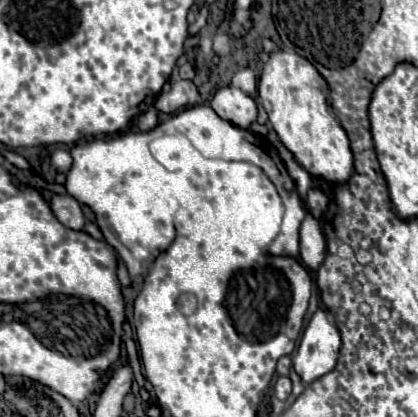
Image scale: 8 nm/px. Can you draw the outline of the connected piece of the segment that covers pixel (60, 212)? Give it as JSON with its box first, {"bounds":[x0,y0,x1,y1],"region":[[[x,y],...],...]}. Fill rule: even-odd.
{"bounds":[51,196,85,230],"region":[[[53,196],[51,210],[63,226],[67,226],[71,230],[83,230],[85,216],[83,216],[79,202],[73,196]]]}

